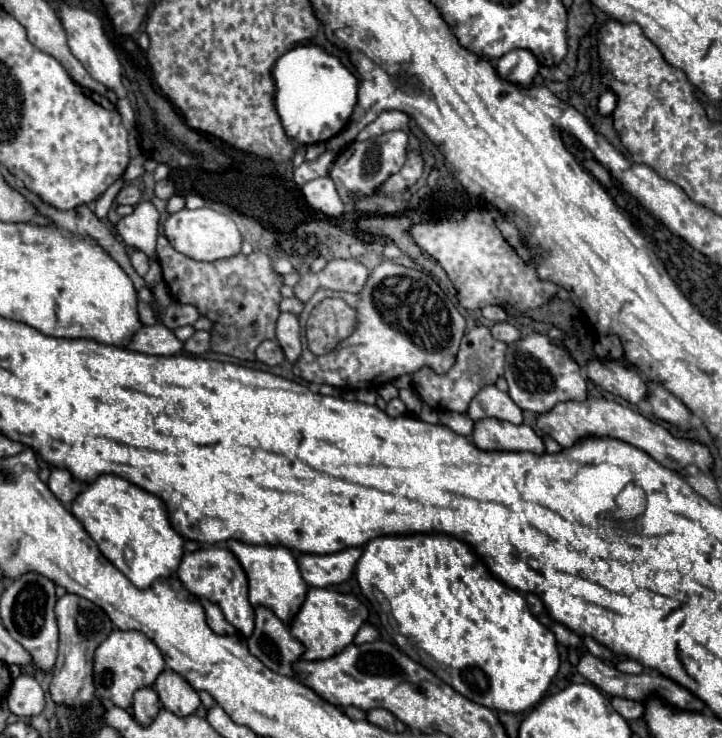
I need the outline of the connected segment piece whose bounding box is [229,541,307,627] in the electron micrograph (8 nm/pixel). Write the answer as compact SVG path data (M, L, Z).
M229 541L229 549L239 559L241 567L249 579L249 603L253 607L267 607L271 609L285 627L291 627L301 603L307 595L307 583L301 577L297 559L287 547L265 547L265 545L247 545L241 541Z

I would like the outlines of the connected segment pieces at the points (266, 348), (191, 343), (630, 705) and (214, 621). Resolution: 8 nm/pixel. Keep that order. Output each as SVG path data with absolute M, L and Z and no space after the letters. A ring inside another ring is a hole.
M263 341L257 351L255 351L257 359L265 365L281 365L285 361L285 355L283 355L283 349L277 341Z
M201 331L201 335L193 335L189 341L185 341L183 349L193 355L203 355L209 349L209 333Z
M611 697L611 705L617 713L621 713L625 719L639 719L643 715L643 705L631 699L623 697Z
M199 599L199 603L205 607L205 613L207 613L207 623L209 627L217 633L217 635L237 635L237 629L223 617L223 611L215 605L215 603L209 603L207 599Z

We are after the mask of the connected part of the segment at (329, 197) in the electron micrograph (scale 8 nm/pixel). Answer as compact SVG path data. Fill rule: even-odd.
M319 177L303 185L303 197L307 205L327 217L339 217L345 213L345 203L341 201L333 179Z

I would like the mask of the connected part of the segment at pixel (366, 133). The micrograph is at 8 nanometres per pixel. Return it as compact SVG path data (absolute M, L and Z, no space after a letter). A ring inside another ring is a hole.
M383 111L373 123L369 123L357 135L357 139L361 141L361 139L369 139L373 135L381 135L385 131L397 131L397 129L409 131L409 121L411 121L411 117L407 113L403 113L403 111Z

